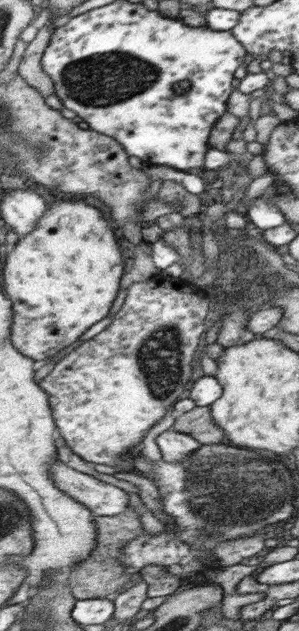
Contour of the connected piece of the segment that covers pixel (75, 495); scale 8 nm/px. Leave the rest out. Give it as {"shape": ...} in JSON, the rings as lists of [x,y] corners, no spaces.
{"shape":[[[53,461],[48,472],[63,494],[83,504],[94,516],[117,516],[129,508],[125,490],[95,476],[79,472],[61,461]]]}

